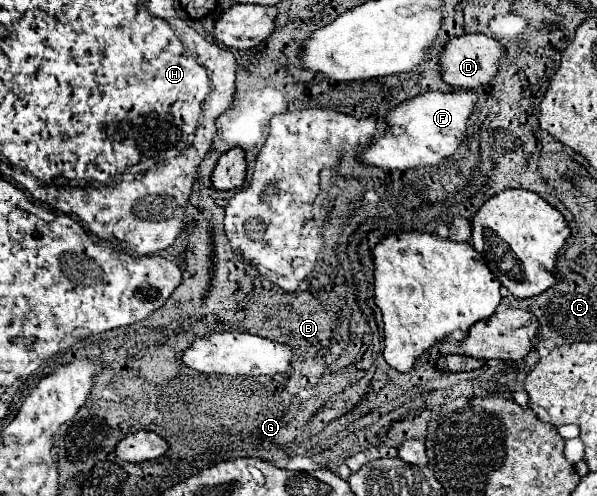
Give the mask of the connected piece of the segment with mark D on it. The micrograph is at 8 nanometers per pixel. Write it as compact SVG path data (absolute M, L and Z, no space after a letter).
M464 34L458 38L450 38L446 44L440 66L444 68L444 80L456 88L480 88L496 78L500 64L504 62L508 50L500 44L500 40L486 36L486 34Z

